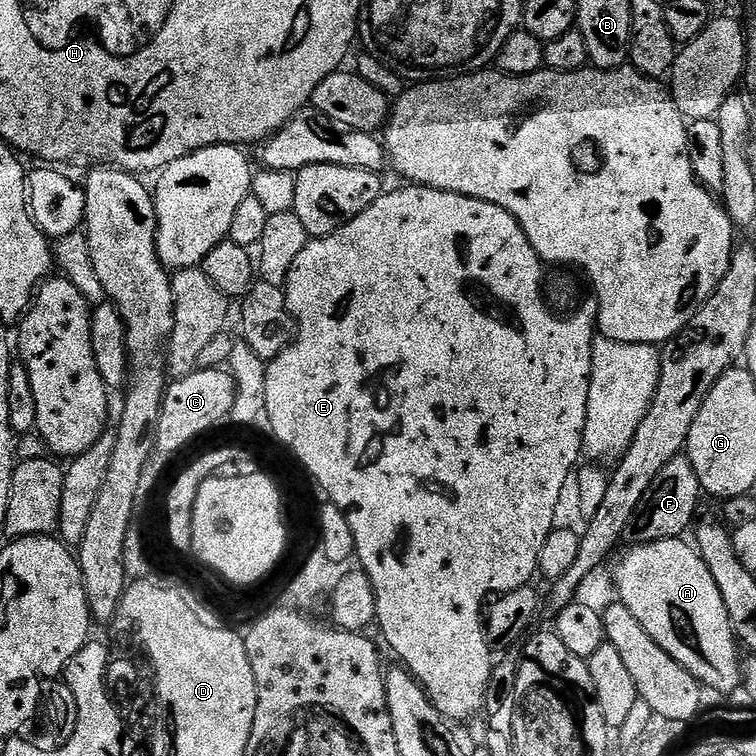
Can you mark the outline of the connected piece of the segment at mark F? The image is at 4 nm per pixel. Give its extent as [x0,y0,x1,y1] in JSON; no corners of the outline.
[626,455,702,544]

